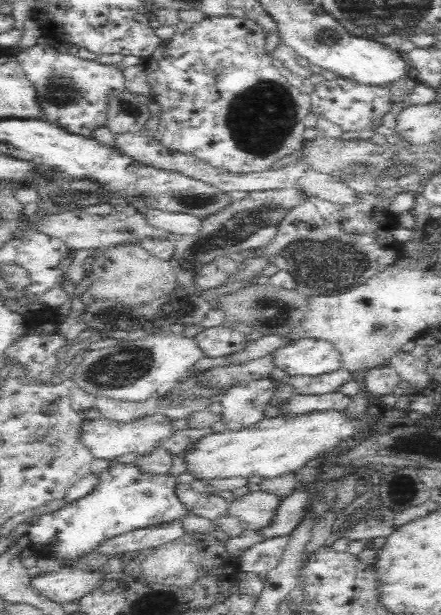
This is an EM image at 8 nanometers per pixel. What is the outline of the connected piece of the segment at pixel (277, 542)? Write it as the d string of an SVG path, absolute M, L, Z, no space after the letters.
M290 535L263 538L263 541L244 551L237 559L236 564L241 572L255 572L263 581L267 578L267 572L275 568L287 548Z

